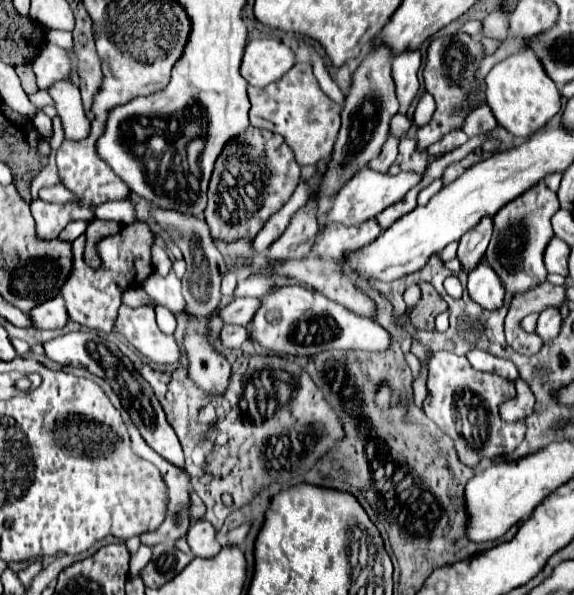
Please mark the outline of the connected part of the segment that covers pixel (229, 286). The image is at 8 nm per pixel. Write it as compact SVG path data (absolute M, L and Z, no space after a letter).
M227 272L221 283L221 293L233 297L237 285L237 276L234 272Z

